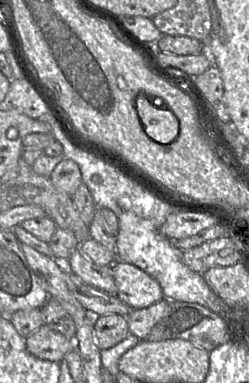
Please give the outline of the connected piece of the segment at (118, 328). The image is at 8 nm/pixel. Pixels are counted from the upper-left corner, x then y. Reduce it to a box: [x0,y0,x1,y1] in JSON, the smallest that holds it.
[93,313,130,350]

